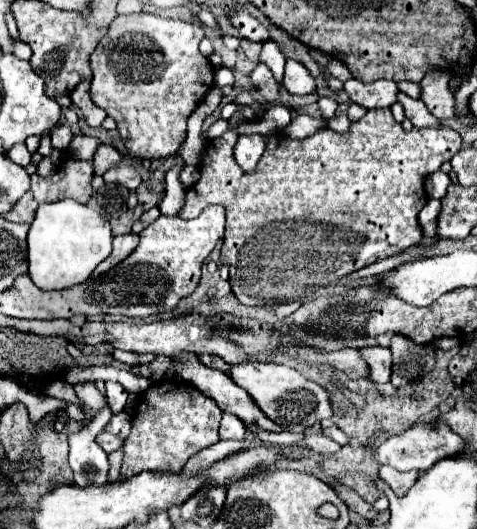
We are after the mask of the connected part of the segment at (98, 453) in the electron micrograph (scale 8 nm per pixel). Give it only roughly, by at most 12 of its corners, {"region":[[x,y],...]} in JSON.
{"region":[[106,404],[70,436],[68,464],[80,488],[106,484],[106,452],[94,434],[112,415]]}

